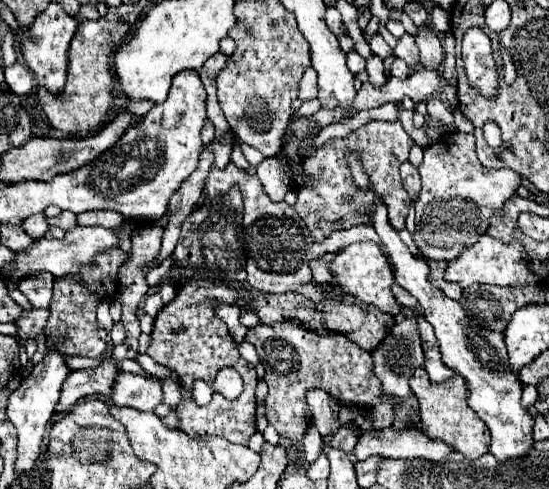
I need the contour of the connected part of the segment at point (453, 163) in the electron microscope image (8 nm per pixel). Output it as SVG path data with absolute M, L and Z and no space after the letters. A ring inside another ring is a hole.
M462 133L462 145L460 143L444 143L438 141L434 145L424 147L424 161L418 167L420 179L422 179L422 191L416 201L416 233L414 233L414 243L418 249L424 253L424 257L432 261L450 261L458 251L462 251L468 245L474 245L478 237L486 233L486 225L498 209L502 209L504 201L516 195L516 187L520 185L520 175L514 173L512 169L488 169L480 165L476 151L474 151L474 135L472 133Z

